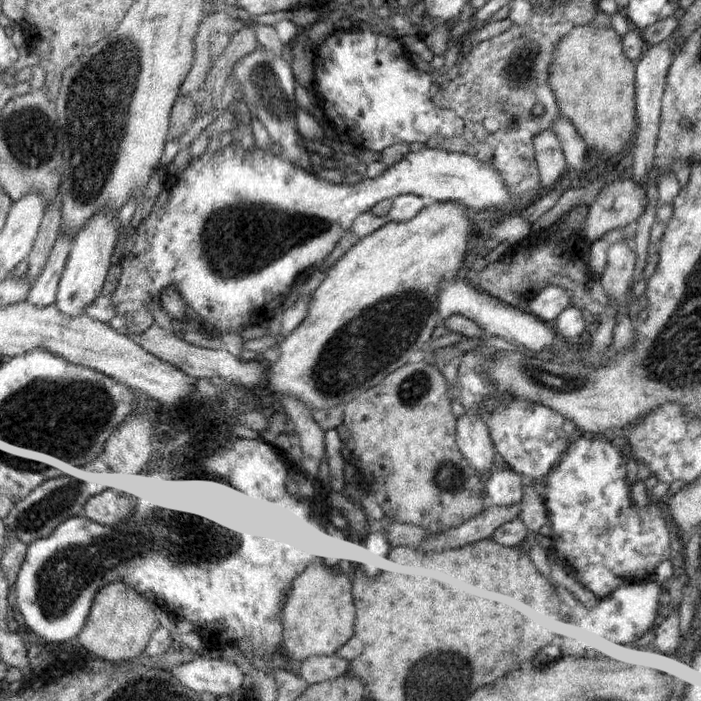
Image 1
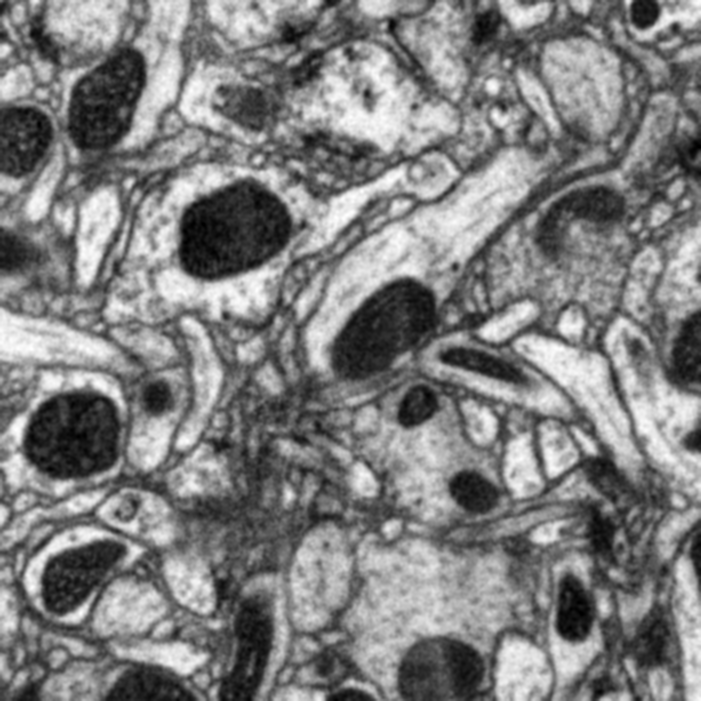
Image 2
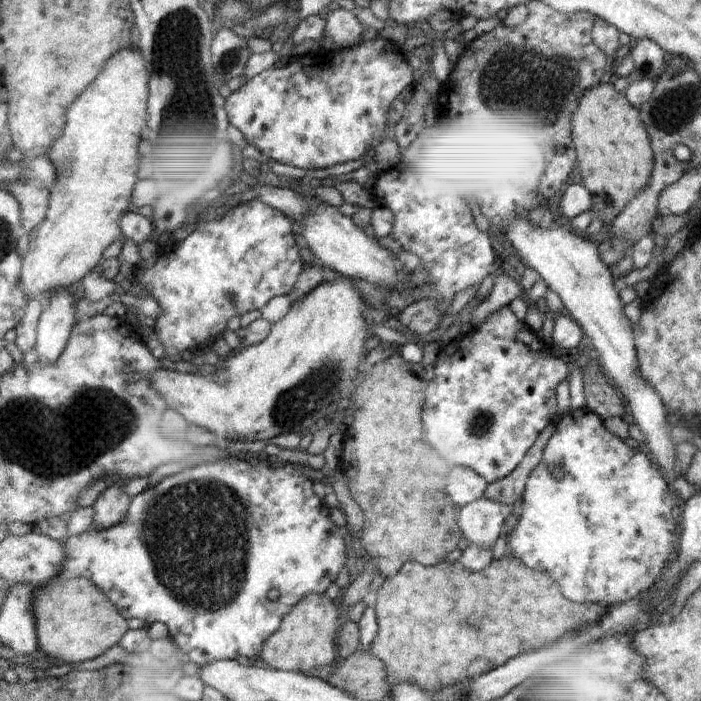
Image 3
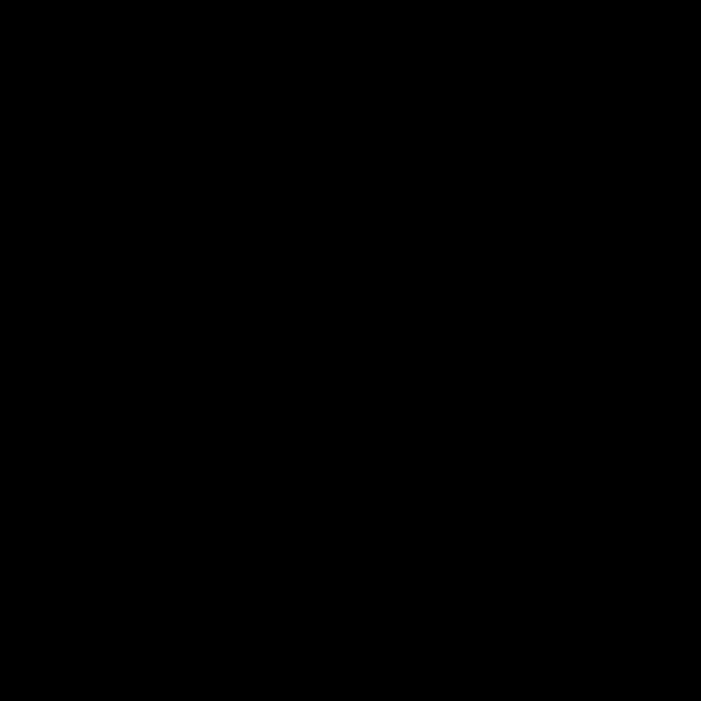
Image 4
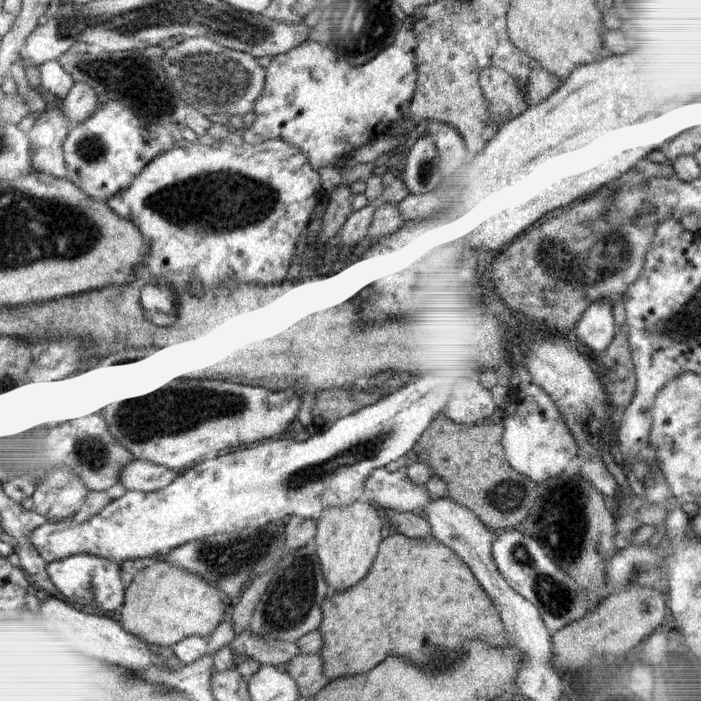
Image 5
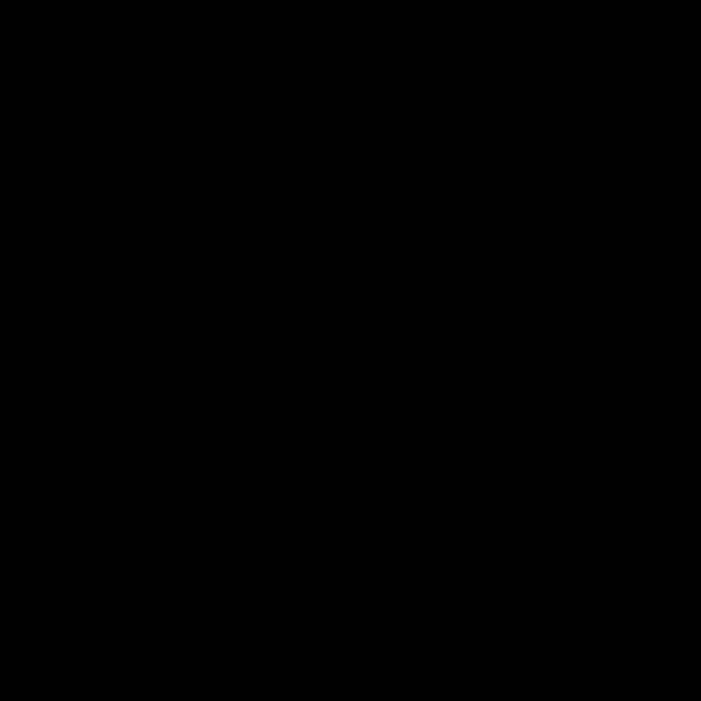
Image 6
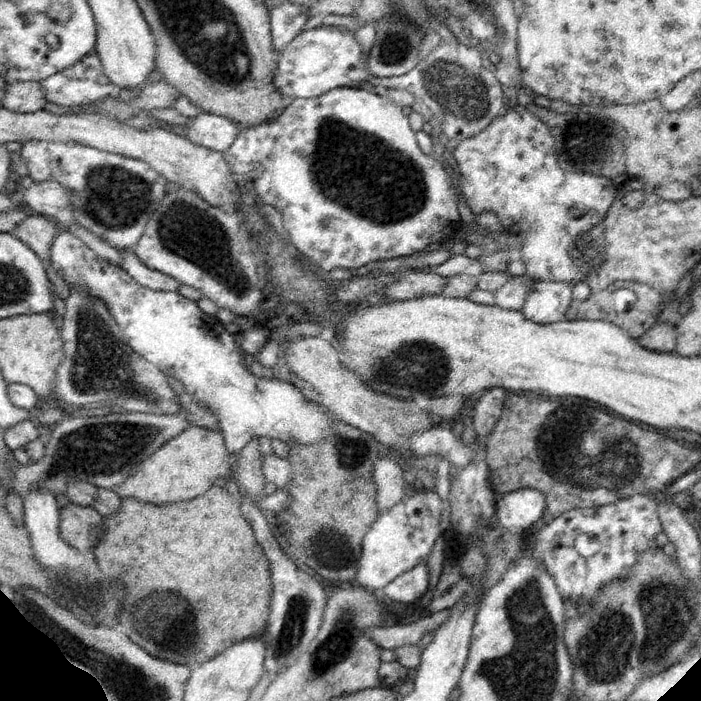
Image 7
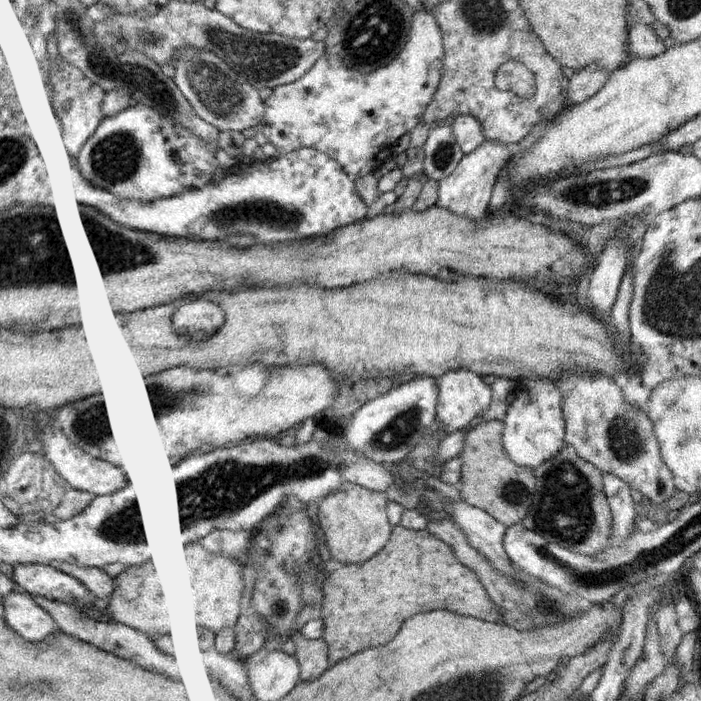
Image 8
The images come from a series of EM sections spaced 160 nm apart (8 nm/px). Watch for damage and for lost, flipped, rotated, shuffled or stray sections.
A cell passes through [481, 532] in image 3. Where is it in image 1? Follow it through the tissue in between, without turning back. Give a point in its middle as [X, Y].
[506, 488]

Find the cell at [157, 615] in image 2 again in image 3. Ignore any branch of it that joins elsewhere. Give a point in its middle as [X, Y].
[76, 622]

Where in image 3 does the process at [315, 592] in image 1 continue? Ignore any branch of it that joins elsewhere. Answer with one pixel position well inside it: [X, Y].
[306, 641]

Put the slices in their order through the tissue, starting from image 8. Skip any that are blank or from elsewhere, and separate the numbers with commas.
8, 5, 7, 2, 1, 3

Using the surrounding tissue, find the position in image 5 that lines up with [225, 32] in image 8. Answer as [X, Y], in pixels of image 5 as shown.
[217, 6]

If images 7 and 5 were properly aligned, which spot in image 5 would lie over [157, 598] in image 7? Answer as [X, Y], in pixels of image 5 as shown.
[420, 654]

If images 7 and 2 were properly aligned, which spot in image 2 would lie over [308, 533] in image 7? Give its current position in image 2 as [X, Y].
[463, 500]

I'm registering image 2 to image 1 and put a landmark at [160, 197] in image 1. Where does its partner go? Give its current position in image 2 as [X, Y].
[151, 204]

